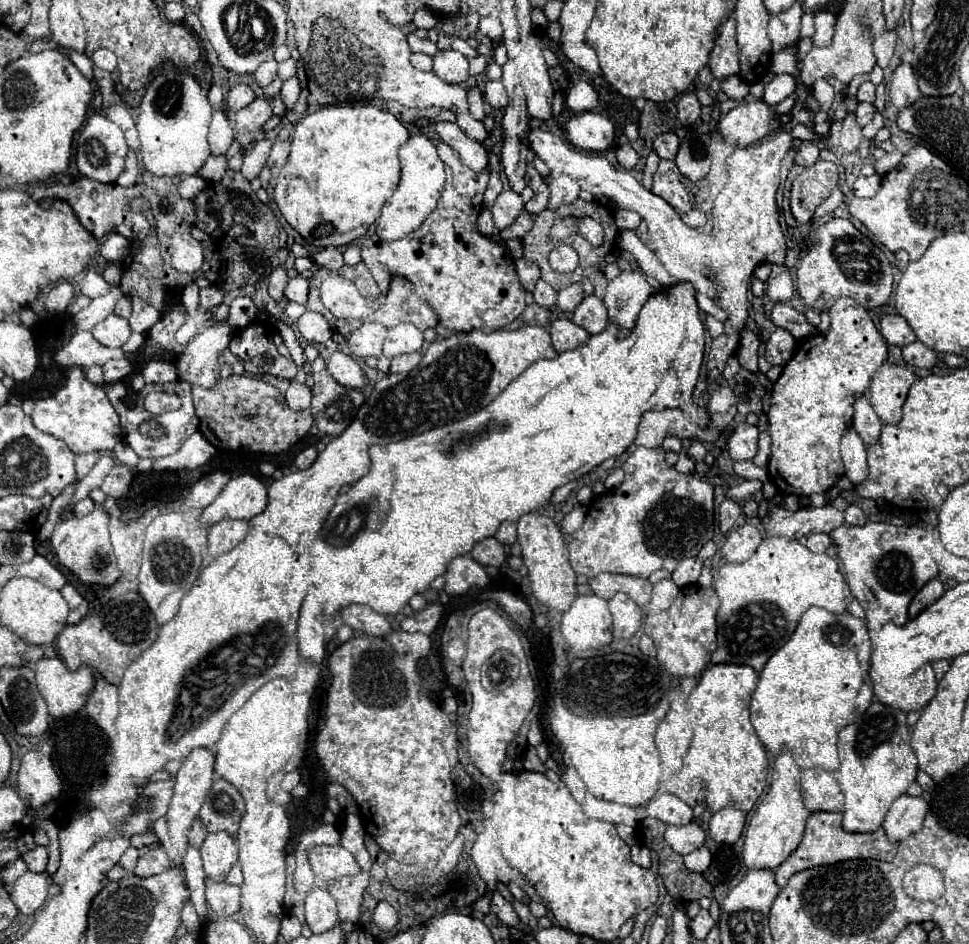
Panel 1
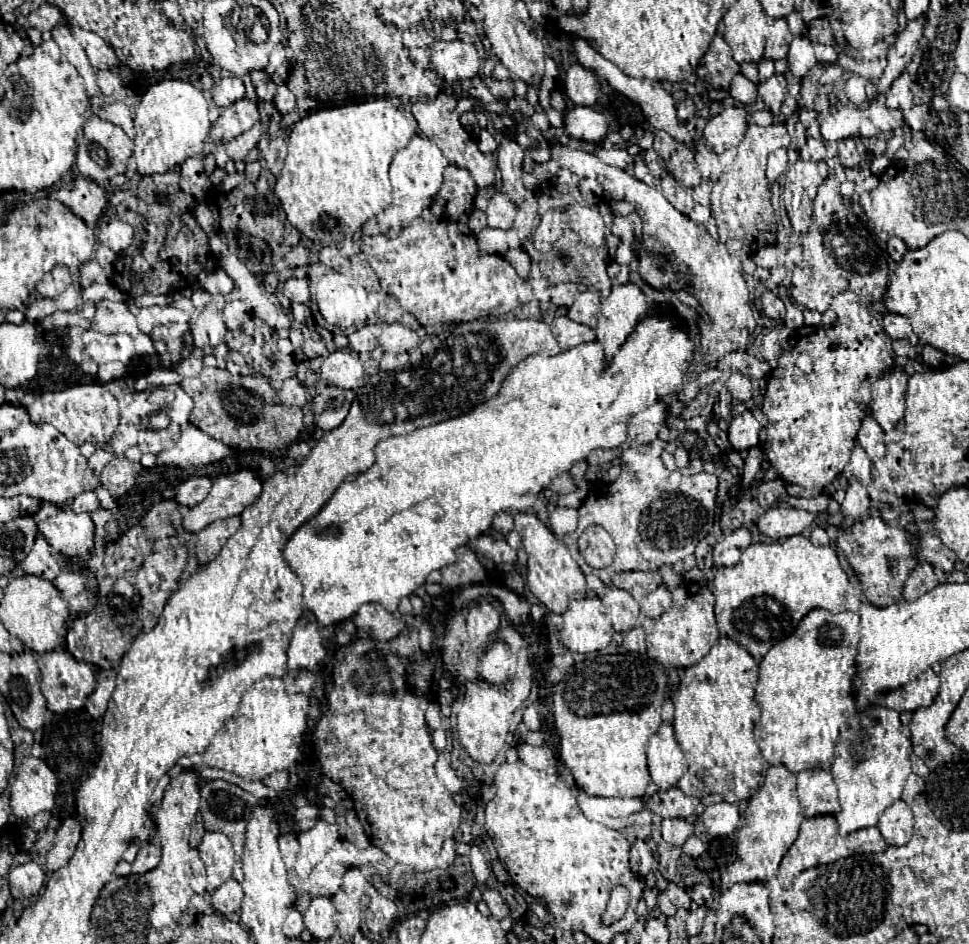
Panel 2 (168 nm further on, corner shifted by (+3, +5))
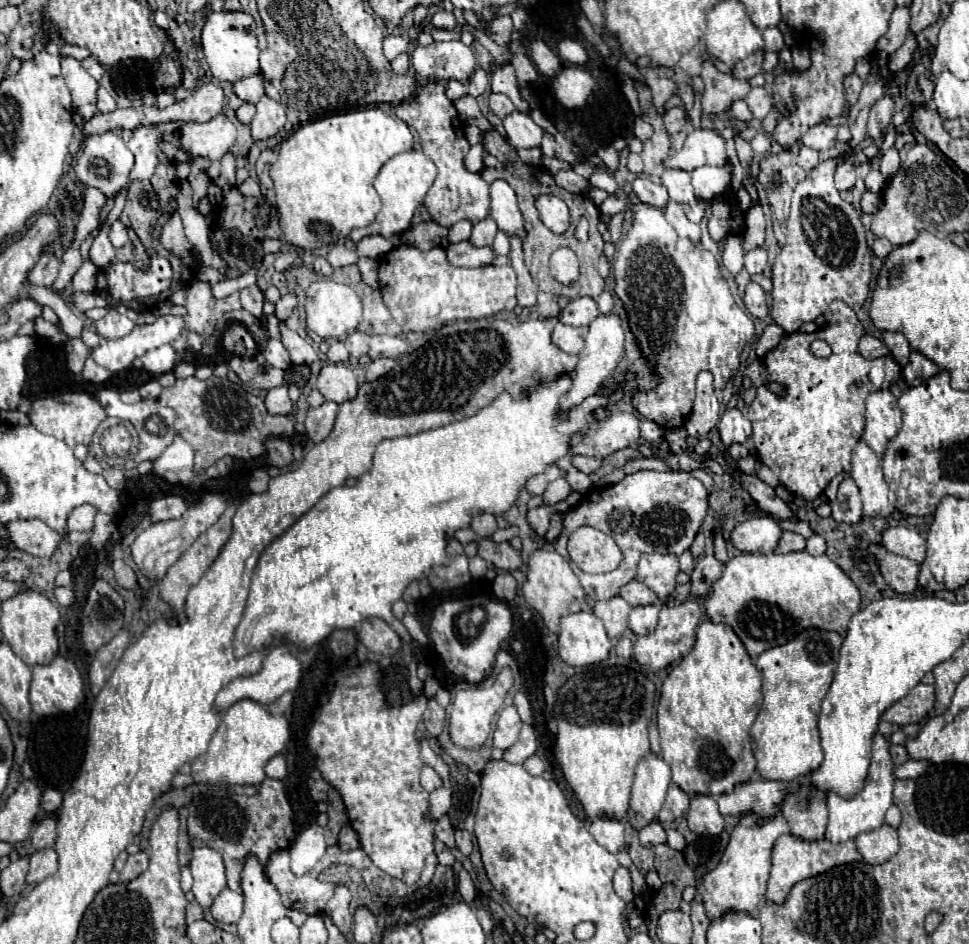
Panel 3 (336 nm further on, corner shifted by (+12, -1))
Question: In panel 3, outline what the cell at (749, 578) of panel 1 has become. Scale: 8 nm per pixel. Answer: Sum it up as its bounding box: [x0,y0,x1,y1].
[706,551,860,659]

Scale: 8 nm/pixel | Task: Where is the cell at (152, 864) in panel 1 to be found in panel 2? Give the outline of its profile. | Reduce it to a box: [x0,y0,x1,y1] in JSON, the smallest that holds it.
[131,843,159,873]

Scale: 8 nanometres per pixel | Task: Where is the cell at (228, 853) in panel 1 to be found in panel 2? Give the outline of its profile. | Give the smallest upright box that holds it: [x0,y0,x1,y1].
[199,831,235,891]

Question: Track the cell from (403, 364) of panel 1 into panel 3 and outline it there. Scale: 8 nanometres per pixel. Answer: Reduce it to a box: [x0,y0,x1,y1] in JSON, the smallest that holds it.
[366,359,396,381]

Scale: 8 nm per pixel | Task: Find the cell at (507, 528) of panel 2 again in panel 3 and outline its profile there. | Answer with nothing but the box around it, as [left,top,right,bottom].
[470,513,498,539]

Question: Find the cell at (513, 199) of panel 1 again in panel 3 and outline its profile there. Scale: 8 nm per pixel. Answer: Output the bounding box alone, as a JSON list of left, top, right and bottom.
[470,217,498,247]

